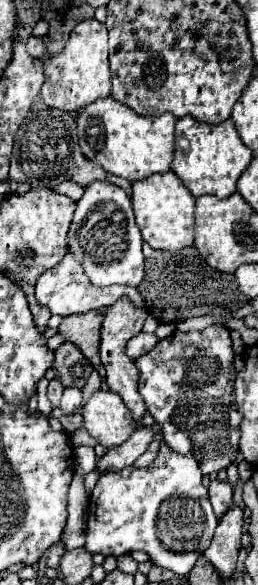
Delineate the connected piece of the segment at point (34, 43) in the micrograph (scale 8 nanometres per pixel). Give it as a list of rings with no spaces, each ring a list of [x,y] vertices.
[[[30,37],[30,39],[26,41],[26,51],[28,51],[32,57],[38,57],[38,59],[43,58],[46,53],[43,40],[38,39],[38,37]]]

